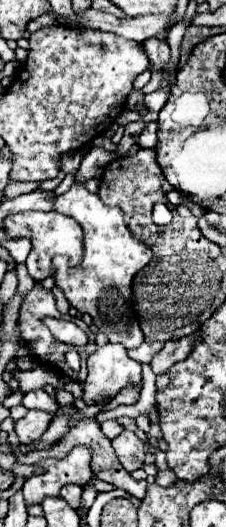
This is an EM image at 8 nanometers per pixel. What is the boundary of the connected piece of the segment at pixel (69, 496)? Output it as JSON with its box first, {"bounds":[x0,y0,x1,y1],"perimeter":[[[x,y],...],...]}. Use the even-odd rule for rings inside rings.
{"bounds":[60,485,82,509],"perimeter":[[[64,485],[64,487],[60,489],[60,497],[62,497],[72,509],[78,509],[80,495],[82,495],[82,487],[80,487],[80,485]]]}

